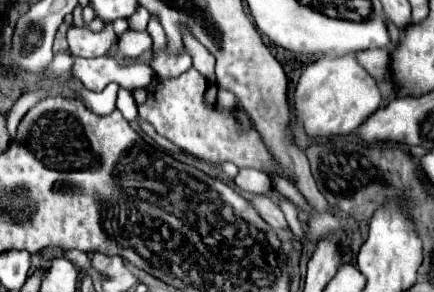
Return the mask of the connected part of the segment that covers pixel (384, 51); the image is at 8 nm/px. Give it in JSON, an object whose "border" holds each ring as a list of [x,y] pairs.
{"border":[[[372,48],[372,50],[362,50],[360,54],[354,54],[356,60],[378,80],[378,82],[388,82],[388,64],[390,64],[390,50],[388,48]]]}

